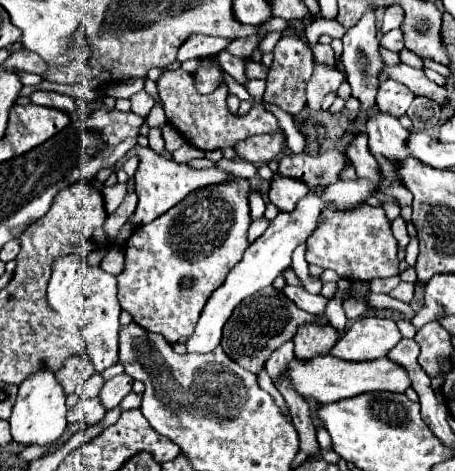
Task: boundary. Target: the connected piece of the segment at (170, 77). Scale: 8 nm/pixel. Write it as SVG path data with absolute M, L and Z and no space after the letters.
M182 69L164 73L156 83L158 83L158 95L160 95L162 103L164 103L168 123L174 125L190 145L194 145L194 147L198 147L202 151L234 147L234 143L238 143L238 141L242 141L246 137L280 131L278 117L274 113L270 113L264 107L264 101L262 101L262 95L264 95L266 89L265 80L254 79L247 81L247 90L254 97L254 105L244 117L232 115L228 111L228 105L226 105L228 87L226 87L224 81L222 81L222 85L218 85L218 89L214 89L214 93L208 93L208 95L200 95L194 89L194 75L182 71Z

